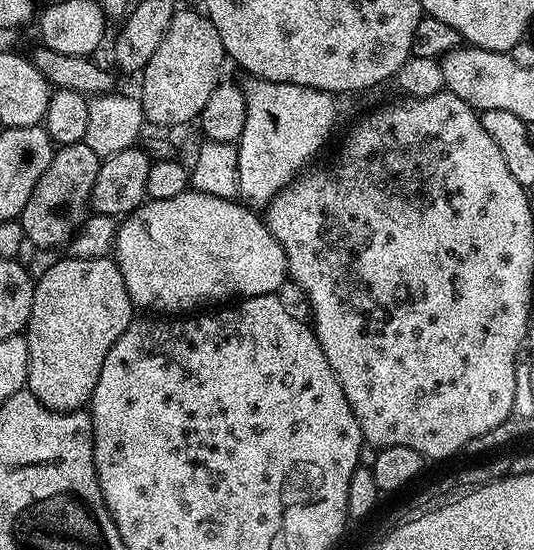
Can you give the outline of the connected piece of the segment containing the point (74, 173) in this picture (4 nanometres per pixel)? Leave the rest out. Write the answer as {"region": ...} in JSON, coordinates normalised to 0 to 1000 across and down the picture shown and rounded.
{"region":[[[159,256],[103,269],[90,311],[75,318],[75,333],[60,340],[60,355],[39,391],[41,418],[49,422],[51,440],[71,456],[103,456],[129,447],[146,415],[159,405],[169,380],[172,333],[180,333],[180,311],[187,287]]]}

